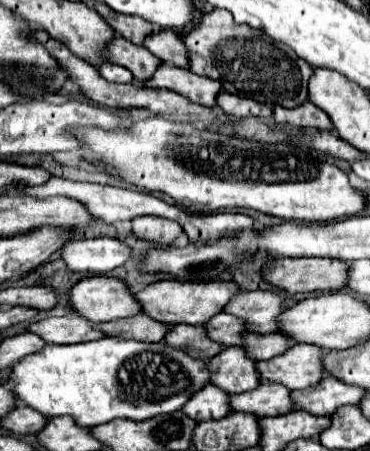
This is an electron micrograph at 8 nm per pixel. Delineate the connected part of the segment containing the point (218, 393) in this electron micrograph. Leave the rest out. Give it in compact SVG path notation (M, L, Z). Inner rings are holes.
M207 385L199 393L195 393L183 407L185 415L199 421L221 419L231 413L229 409L229 393L217 389L217 385Z

